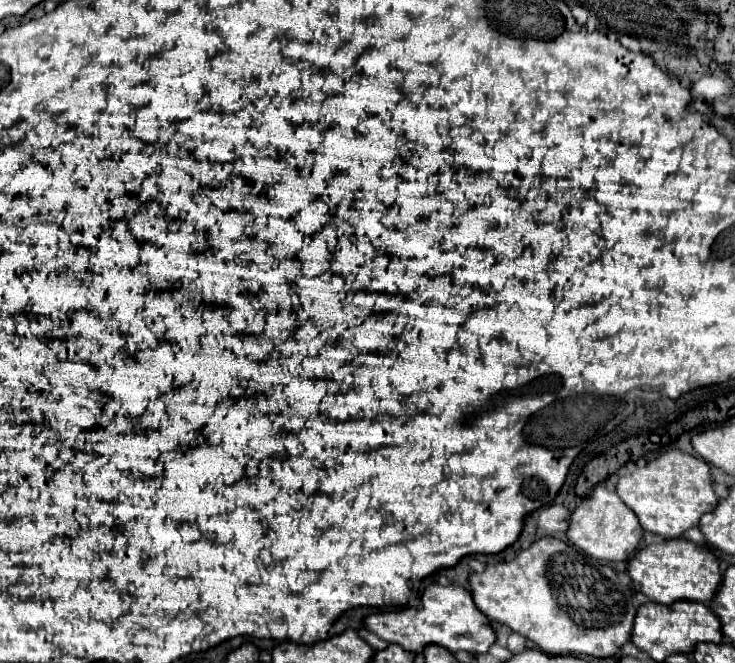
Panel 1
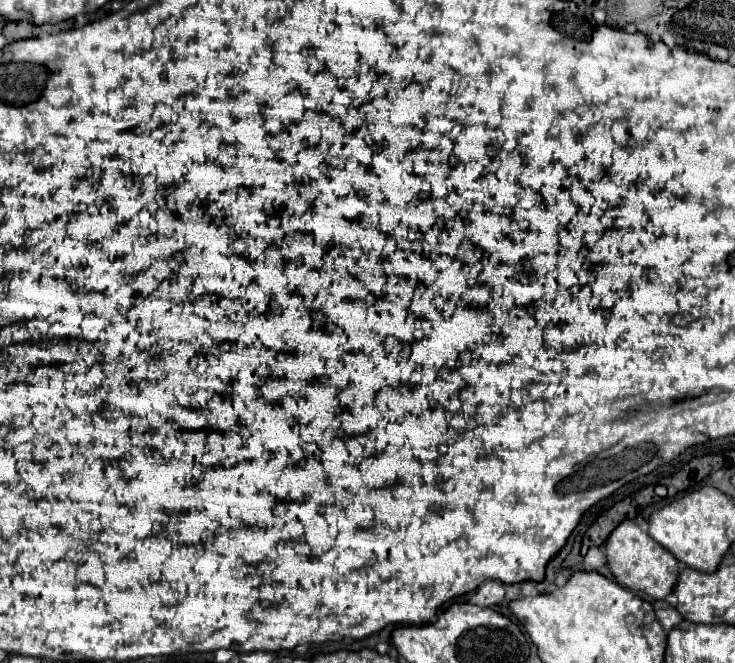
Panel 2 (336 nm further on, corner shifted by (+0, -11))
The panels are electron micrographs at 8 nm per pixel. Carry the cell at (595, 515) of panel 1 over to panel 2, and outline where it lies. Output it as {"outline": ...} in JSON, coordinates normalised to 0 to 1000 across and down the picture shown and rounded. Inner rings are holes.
{"outline":[[[848,784],[820,824],[826,854],[845,884],[853,884],[861,893],[878,893],[891,905],[902,905],[907,896],[913,896],[924,869],[924,848],[913,833],[907,833],[883,805],[878,805],[861,784]]]}

